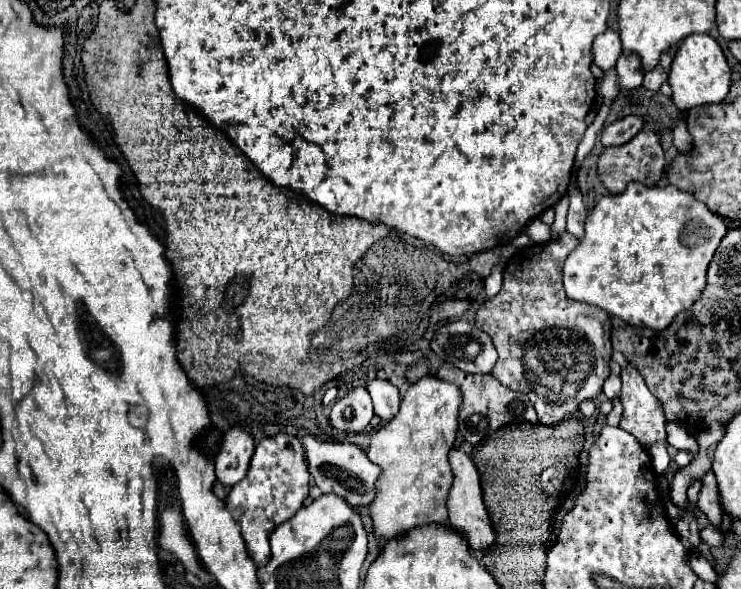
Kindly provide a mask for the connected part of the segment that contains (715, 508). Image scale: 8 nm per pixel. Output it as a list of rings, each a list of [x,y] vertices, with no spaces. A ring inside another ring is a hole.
[[[711,470],[703,478],[703,488],[699,492],[699,510],[705,512],[711,526],[717,528],[721,524],[721,508],[717,504],[717,482]]]

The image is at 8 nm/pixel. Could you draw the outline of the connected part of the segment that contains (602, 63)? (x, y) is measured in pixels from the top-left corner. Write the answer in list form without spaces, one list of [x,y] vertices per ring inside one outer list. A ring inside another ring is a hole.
[[[607,30],[603,36],[599,36],[599,38],[595,40],[595,44],[593,44],[593,54],[595,54],[595,64],[597,64],[601,70],[613,68],[615,62],[617,62],[617,56],[615,56],[615,54],[621,54],[619,34]]]

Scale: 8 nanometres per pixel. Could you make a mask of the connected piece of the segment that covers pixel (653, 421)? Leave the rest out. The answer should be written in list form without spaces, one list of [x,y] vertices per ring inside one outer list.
[[[627,364],[621,368],[621,404],[623,416],[619,428],[633,434],[641,444],[653,444],[665,440],[665,414],[661,402],[649,392],[643,376]]]

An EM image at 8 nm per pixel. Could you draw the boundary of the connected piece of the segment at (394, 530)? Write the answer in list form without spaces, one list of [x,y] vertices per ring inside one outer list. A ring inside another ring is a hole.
[[[433,374],[423,376],[419,382],[411,384],[411,388],[405,392],[399,414],[371,436],[367,456],[383,468],[383,474],[377,484],[379,494],[375,498],[375,504],[369,506],[379,542],[385,542],[389,538],[399,538],[405,530],[421,526],[421,524],[429,524],[429,522],[445,524],[447,522],[447,494],[453,484],[449,452],[455,446],[461,402],[463,402],[463,394],[455,384],[435,378]]]

